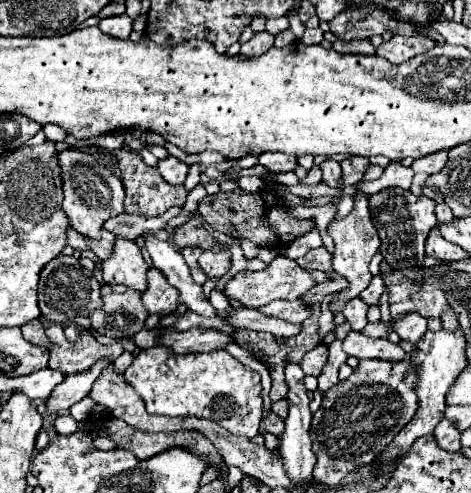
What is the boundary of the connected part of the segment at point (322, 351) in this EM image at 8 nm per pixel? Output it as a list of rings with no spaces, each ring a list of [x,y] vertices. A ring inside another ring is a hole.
[[[318,345],[316,349],[308,351],[304,355],[304,359],[300,361],[300,367],[306,375],[314,375],[318,377],[322,373],[322,367],[324,367],[324,361],[328,359],[328,347],[326,345]]]

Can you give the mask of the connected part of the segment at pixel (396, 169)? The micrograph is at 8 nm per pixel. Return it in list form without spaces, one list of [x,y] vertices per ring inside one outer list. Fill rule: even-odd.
[[[390,163],[386,169],[384,169],[384,175],[376,181],[360,181],[351,185],[350,187],[345,187],[344,189],[336,189],[341,193],[353,196],[355,191],[359,190],[361,193],[376,193],[376,191],[382,191],[382,189],[388,189],[388,187],[400,187],[400,189],[410,189],[412,185],[412,177],[414,177],[414,171],[410,167],[402,167],[400,163]]]

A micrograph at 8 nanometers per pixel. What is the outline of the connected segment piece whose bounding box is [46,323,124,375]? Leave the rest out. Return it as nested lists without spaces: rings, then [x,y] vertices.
[[[58,323],[48,325],[46,327],[46,337],[50,339],[50,361],[48,367],[62,371],[64,375],[72,375],[72,373],[80,373],[80,369],[90,369],[100,357],[112,357],[112,361],[116,357],[120,357],[124,353],[122,343],[114,341],[110,345],[100,345],[88,327],[84,325],[76,325],[80,339],[78,341],[68,341],[64,337],[64,331]]]

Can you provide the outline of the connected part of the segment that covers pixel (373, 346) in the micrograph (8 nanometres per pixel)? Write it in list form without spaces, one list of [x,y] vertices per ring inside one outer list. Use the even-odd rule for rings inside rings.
[[[350,331],[344,339],[344,351],[356,359],[382,359],[382,361],[402,361],[406,359],[406,351],[400,345],[390,343],[388,339],[370,339],[362,333]]]

